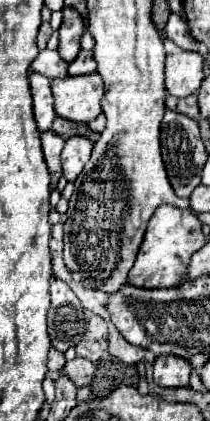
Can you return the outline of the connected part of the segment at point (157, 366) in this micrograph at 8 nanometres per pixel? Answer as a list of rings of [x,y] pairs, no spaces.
[[[162,355],[154,363],[154,383],[160,387],[186,387],[192,367],[184,357]]]

